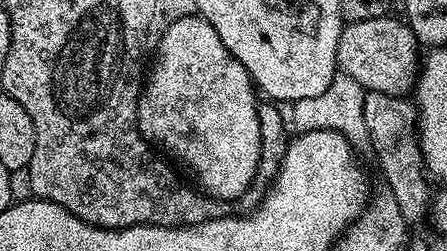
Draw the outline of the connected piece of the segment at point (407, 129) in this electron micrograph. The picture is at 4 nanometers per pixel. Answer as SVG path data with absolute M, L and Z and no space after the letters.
M368 91L364 97L363 119L367 126L368 142L379 161L386 188L395 197L404 215L406 224L422 221L426 218L431 205L428 176L424 167L424 155L421 151L417 132L418 114L416 106L404 96L389 95L378 91Z

